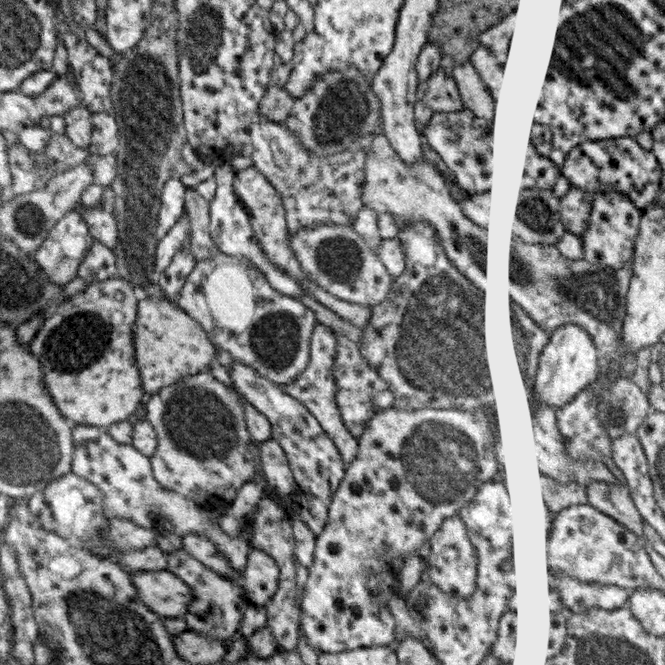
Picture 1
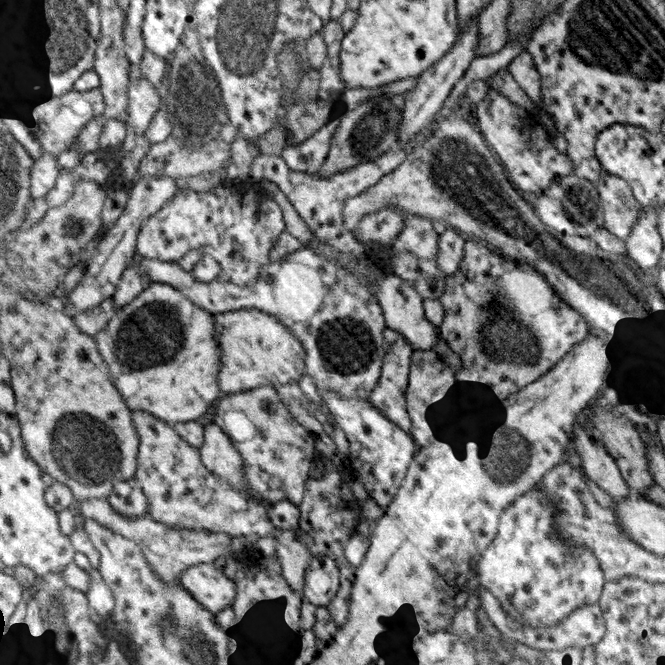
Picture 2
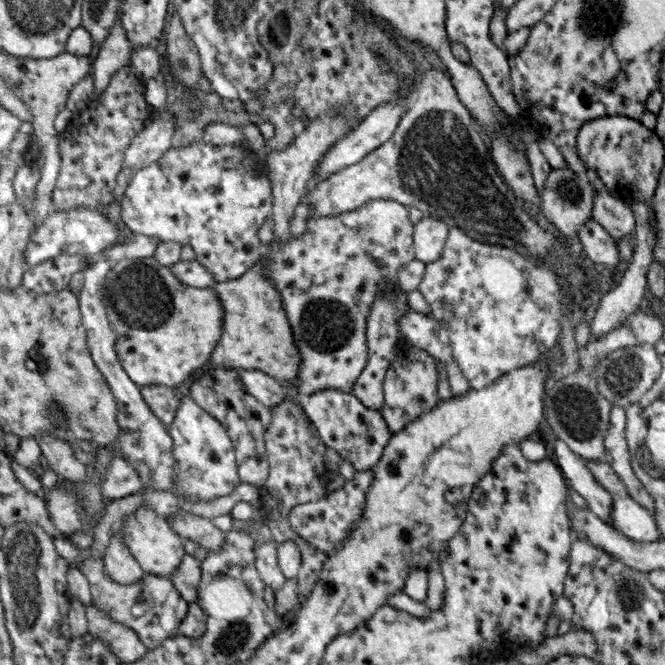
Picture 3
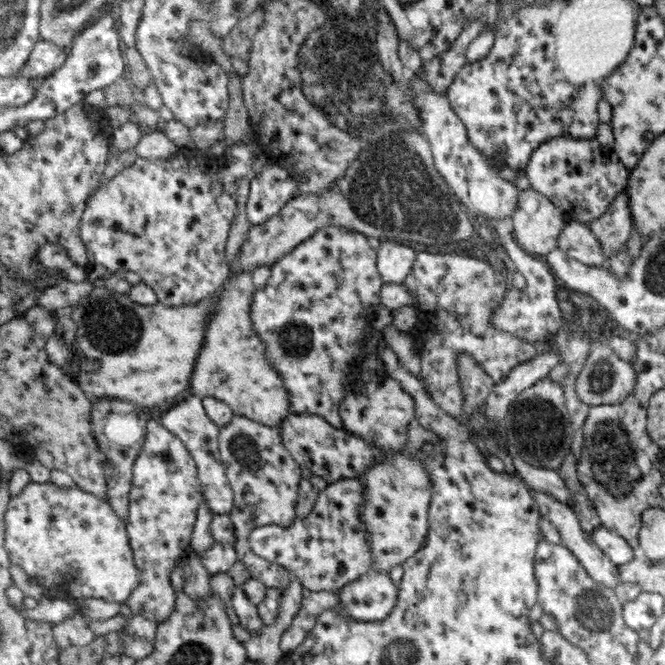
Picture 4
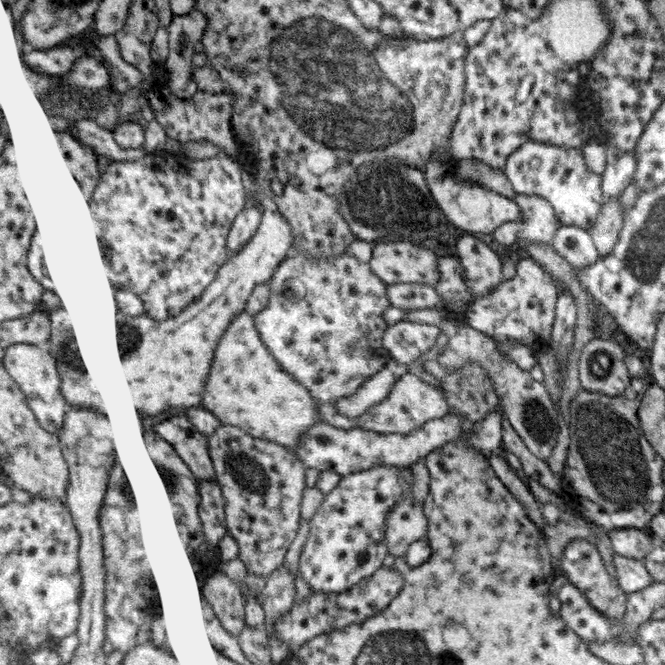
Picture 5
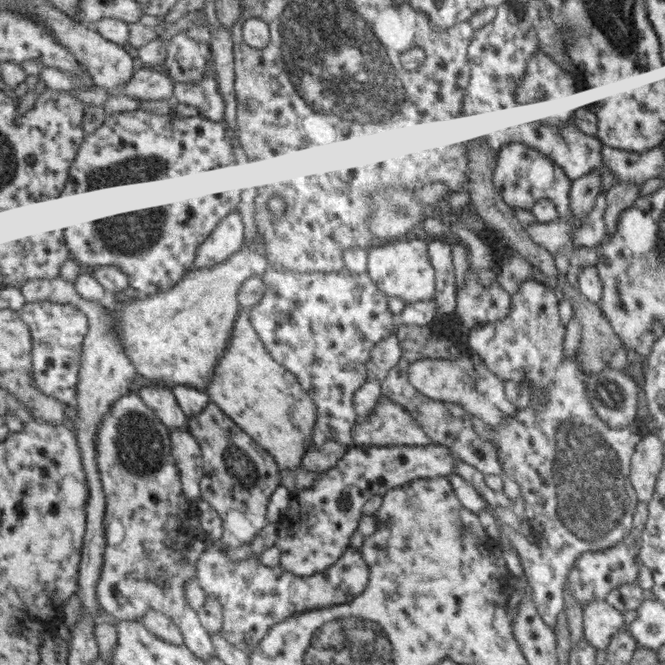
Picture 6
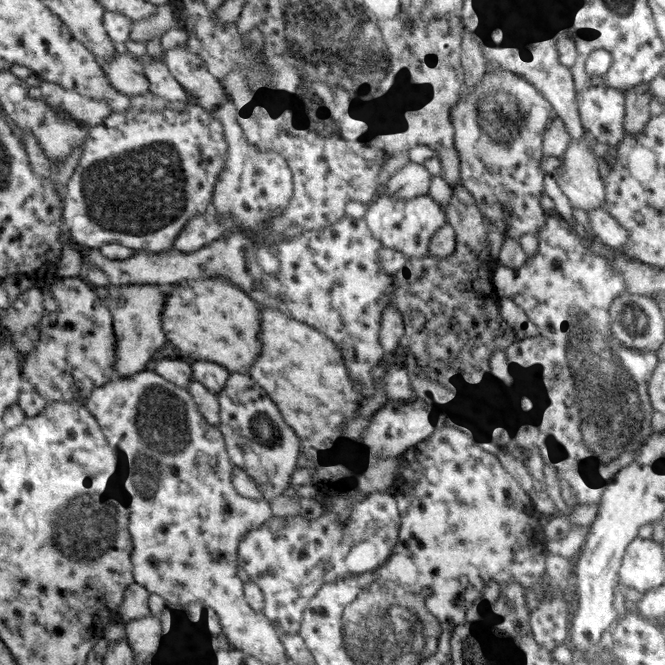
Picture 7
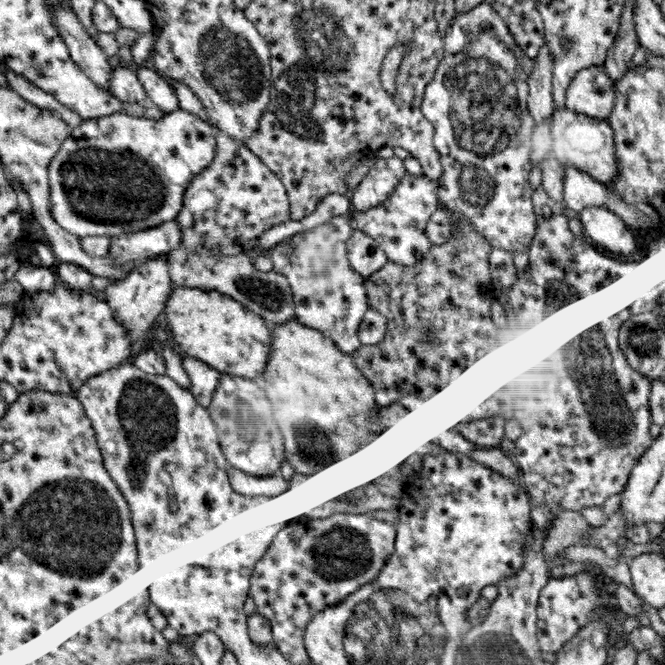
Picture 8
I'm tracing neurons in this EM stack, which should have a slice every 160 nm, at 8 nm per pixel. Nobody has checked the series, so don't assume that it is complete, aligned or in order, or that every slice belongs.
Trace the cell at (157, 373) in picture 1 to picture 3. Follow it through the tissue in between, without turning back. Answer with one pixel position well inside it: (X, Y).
(257, 334)

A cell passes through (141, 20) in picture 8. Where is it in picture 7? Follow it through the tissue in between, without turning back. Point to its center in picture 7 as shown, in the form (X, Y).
(122, 0)

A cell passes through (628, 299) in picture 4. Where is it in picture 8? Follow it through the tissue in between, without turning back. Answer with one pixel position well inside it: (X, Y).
(652, 120)

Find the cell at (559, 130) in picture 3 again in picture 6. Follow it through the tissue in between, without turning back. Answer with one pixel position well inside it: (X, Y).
(497, 53)

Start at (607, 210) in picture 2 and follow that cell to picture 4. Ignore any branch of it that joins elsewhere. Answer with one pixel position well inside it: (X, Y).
(577, 241)

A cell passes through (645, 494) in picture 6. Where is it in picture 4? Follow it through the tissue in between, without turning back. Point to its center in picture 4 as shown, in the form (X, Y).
(658, 416)

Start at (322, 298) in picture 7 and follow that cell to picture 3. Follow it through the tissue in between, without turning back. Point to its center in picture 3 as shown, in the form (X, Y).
(328, 279)

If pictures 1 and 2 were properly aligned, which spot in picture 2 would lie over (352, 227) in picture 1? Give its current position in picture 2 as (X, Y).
(413, 221)

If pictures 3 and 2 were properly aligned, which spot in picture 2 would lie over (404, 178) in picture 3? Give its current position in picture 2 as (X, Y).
(422, 196)

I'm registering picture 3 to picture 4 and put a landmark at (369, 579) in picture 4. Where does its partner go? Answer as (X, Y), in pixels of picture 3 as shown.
(403, 557)

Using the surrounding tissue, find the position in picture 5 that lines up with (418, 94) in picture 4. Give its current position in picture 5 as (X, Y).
(411, 92)

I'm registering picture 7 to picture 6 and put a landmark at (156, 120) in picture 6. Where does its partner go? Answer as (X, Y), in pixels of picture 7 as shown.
(158, 114)

